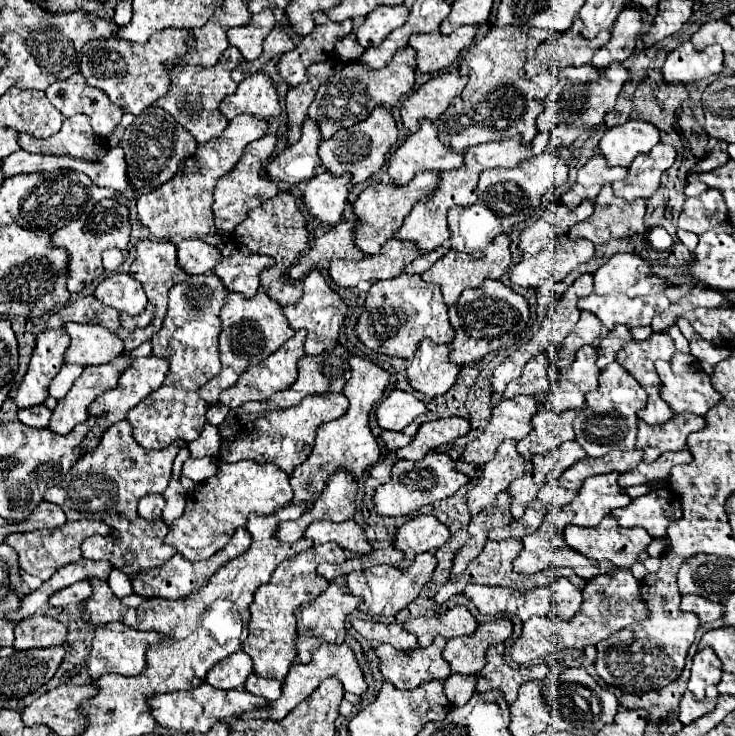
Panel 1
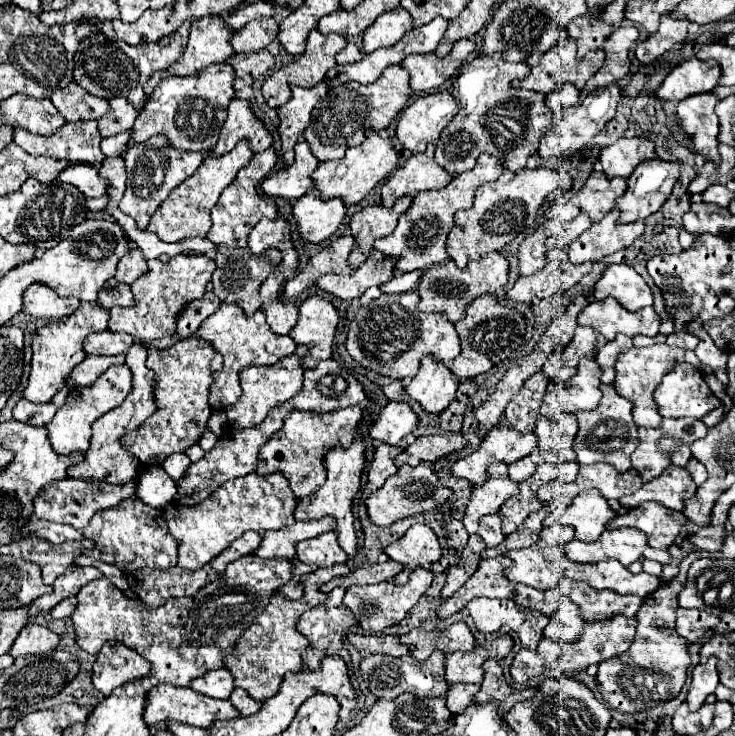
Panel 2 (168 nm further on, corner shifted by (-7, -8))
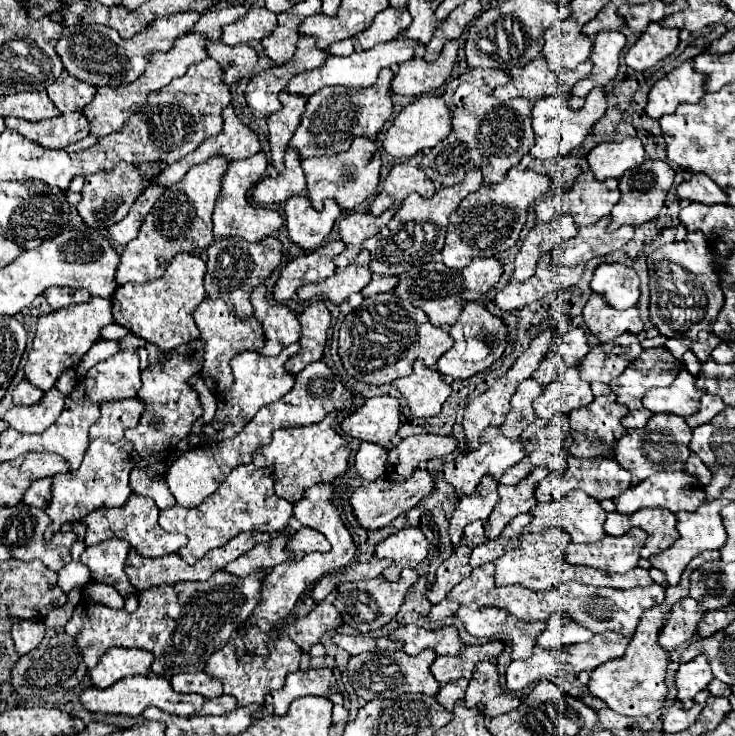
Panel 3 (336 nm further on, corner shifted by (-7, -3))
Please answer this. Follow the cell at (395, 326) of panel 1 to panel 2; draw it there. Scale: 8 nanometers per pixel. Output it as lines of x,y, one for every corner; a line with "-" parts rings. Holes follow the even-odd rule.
416,289
372,299
370,305
360,307
350,323
346,349
366,369
390,375
394,379
414,377
424,355
432,353
440,361
450,361
460,355
460,339
454,323
444,313
424,313
418,309
420,293

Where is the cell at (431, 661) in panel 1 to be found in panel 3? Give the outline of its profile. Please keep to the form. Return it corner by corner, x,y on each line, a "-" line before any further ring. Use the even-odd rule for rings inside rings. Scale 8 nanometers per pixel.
422,650
418,656
408,656
404,652
388,652
388,656
384,654
360,654
360,656
350,656
348,662
348,680
354,688
354,692
358,694
358,698
364,698
366,702
370,700
384,700
384,698
396,698
402,692
418,692
418,694
426,694
426,696
434,696
438,692
438,682
432,678
430,674
430,664
434,662
436,652
434,650

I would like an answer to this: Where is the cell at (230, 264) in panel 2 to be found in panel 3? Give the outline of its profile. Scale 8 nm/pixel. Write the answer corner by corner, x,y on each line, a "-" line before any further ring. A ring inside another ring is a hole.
266,236
258,242
248,242
244,238
218,238
210,244
210,248
206,250
208,254
208,270
204,276
204,288
206,294
216,300
222,298
232,312
236,314
236,318
240,320
248,320
254,314
254,308
250,304
250,294
256,286
264,284
264,280
272,274
272,270
280,264
282,260
282,244
278,238
274,236

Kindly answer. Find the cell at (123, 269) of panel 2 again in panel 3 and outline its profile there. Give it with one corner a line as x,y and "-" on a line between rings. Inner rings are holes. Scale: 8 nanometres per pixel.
210,158
204,164
192,166
188,174
172,188
168,188
162,198
154,204
150,214
144,218
144,224
138,236
126,244
120,264
116,270
116,282
150,282
164,274
172,256
180,252
194,252
206,248
214,242
212,234
212,208
220,194
220,178
228,162
224,158

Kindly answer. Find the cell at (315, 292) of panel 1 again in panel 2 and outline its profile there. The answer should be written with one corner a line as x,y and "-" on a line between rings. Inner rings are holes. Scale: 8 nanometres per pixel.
312,295
302,303
300,319
290,331
290,337
296,343
314,343
314,347
310,347
308,355
304,357
304,369
312,369
318,365
318,361
332,357
338,321
340,315
330,299

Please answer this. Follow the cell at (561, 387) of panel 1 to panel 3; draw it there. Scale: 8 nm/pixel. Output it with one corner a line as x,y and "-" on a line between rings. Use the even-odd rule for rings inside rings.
566,368
558,374
554,382
550,382
544,392
534,400
532,408
538,418
552,418
554,414
570,414
576,408
588,406
594,394
590,384
584,382
578,374
578,368

